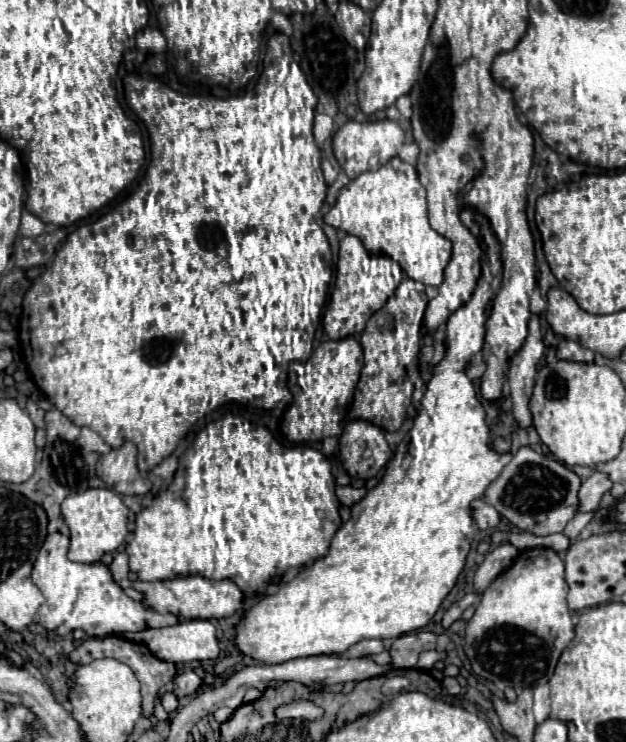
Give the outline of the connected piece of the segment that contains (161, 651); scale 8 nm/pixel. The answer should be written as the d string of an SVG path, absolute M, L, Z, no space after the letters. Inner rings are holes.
M186 620L174 626L159 629L146 629L142 633L128 633L124 635L130 641L144 641L148 649L162 661L170 663L188 663L188 661L204 661L204 659L216 659L220 653L218 647L217 629L210 620Z

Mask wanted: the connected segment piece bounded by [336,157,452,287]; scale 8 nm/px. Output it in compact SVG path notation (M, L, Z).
M394 157L378 171L358 175L340 191L336 207L342 213L340 229L356 235L366 251L392 257L414 281L436 287L442 283L444 267L452 255L452 243L428 223L426 189L420 185L414 165Z

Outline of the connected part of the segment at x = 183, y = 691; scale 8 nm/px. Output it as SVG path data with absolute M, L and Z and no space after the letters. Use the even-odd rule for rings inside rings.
M188 669L176 675L174 679L174 694L178 697L194 695L198 687L202 685L202 679L196 675L195 671Z

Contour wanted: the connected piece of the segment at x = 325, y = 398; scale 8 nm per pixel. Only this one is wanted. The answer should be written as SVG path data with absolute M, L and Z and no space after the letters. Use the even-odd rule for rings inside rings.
M346 337L318 345L306 362L289 364L287 386L294 401L285 412L281 424L281 431L288 441L295 444L300 441L322 441L342 433L345 419L342 411L348 410L345 407L354 395L362 363L360 342L355 337Z

